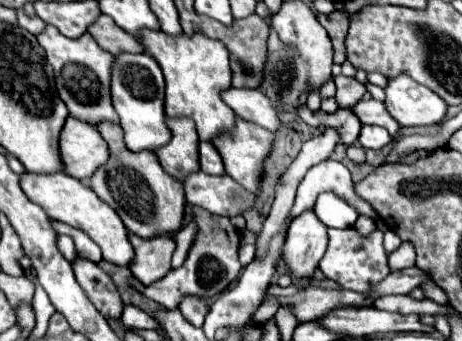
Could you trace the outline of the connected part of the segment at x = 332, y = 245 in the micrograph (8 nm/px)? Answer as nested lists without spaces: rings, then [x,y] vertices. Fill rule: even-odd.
[[[344,228],[344,230],[328,230],[328,250],[324,258],[320,260],[320,270],[324,272],[326,278],[336,280],[342,288],[352,290],[352,292],[372,292],[380,280],[384,280],[390,274],[388,268],[388,258],[382,248],[382,232],[376,228],[370,232],[370,236],[362,236],[354,228]]]

